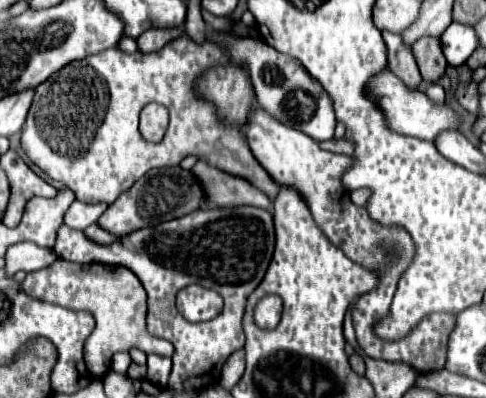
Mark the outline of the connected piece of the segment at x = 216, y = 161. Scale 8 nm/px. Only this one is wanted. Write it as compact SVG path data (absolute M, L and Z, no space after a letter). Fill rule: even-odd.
M181 35L173 41L169 41L161 51L148 55L136 52L127 55L119 51L117 47L105 49L97 55L89 55L87 65L67 65L63 71L59 71L55 77L59 81L45 81L37 85L33 105L29 109L21 145L27 153L27 157L43 169L51 179L63 183L69 187L79 201L85 203L113 203L123 191L127 191L141 175L145 175L149 169L161 169L161 167L175 167L179 165L187 155L195 155L197 159L225 171L231 175L237 175L241 179L247 179L251 185L255 185L259 191L263 191L271 201L275 201L279 193L279 185L269 177L269 173L255 161L251 149L247 147L247 141L239 129L223 127L217 121L215 109L211 103L205 103L197 99L193 91L195 79L209 67L215 67L219 63L227 63L225 53L213 43L195 43L189 35ZM149 103L161 103L169 109L169 129L165 131L165 137L159 143L149 143L139 133L139 113Z

